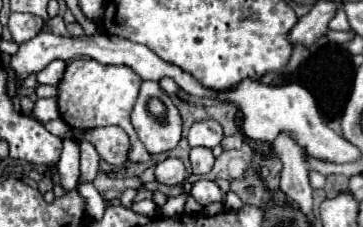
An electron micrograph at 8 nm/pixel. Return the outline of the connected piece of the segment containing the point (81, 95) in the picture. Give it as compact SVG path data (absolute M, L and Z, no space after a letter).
M95 59L71 61L65 69L65 75L59 83L59 93L57 93L61 119L69 127L77 127L77 129L119 125L121 129L127 131L127 135L131 139L129 161L135 161L135 163L149 161L151 155L147 153L145 145L135 135L135 129L129 121L129 113L131 113L133 103L137 99L139 87L141 87L141 77L133 69L127 69L127 65L101 65Z

